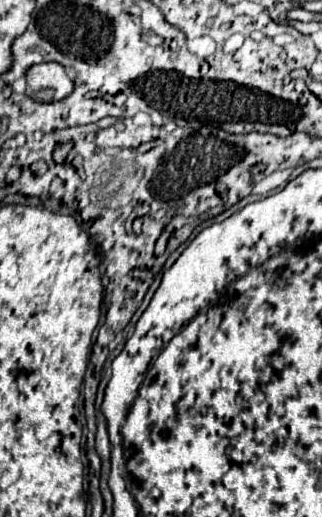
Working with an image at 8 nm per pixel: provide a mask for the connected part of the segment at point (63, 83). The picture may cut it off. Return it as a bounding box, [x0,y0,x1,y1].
[27,62,75,102]

